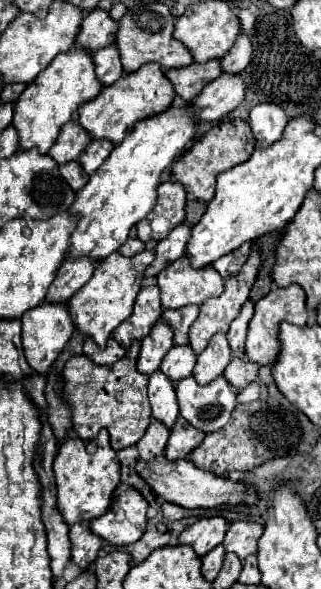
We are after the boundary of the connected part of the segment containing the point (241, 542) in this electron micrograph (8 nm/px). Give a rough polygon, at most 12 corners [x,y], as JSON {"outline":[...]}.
{"outline":[[253,521],[229,525],[225,549],[239,559],[257,553],[263,525]]}

